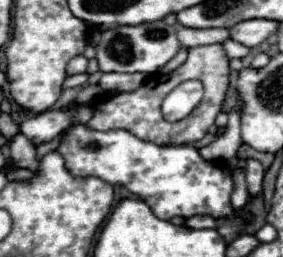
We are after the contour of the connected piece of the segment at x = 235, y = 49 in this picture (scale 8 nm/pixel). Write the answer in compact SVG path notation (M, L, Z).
M225 41L223 47L225 47L225 53L227 53L231 59L243 59L243 57L247 57L247 55L251 53L249 47L245 47L245 45L237 43L237 41Z

